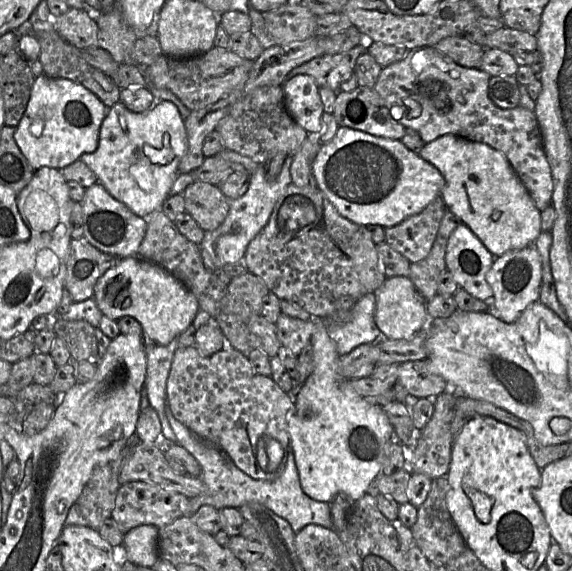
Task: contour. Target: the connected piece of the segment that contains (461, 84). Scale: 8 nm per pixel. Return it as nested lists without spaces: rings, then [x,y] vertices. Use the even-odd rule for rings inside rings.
[[[418,47],[409,49],[402,60],[383,67],[373,88],[383,100],[384,105],[389,108],[393,119],[407,130],[417,132],[425,144],[440,136],[455,135],[486,144],[501,152],[526,188],[535,206],[542,211],[551,206],[553,179],[534,110],[519,106],[513,109],[497,107],[488,97],[490,77],[480,68],[467,68],[455,63],[433,47]]]

